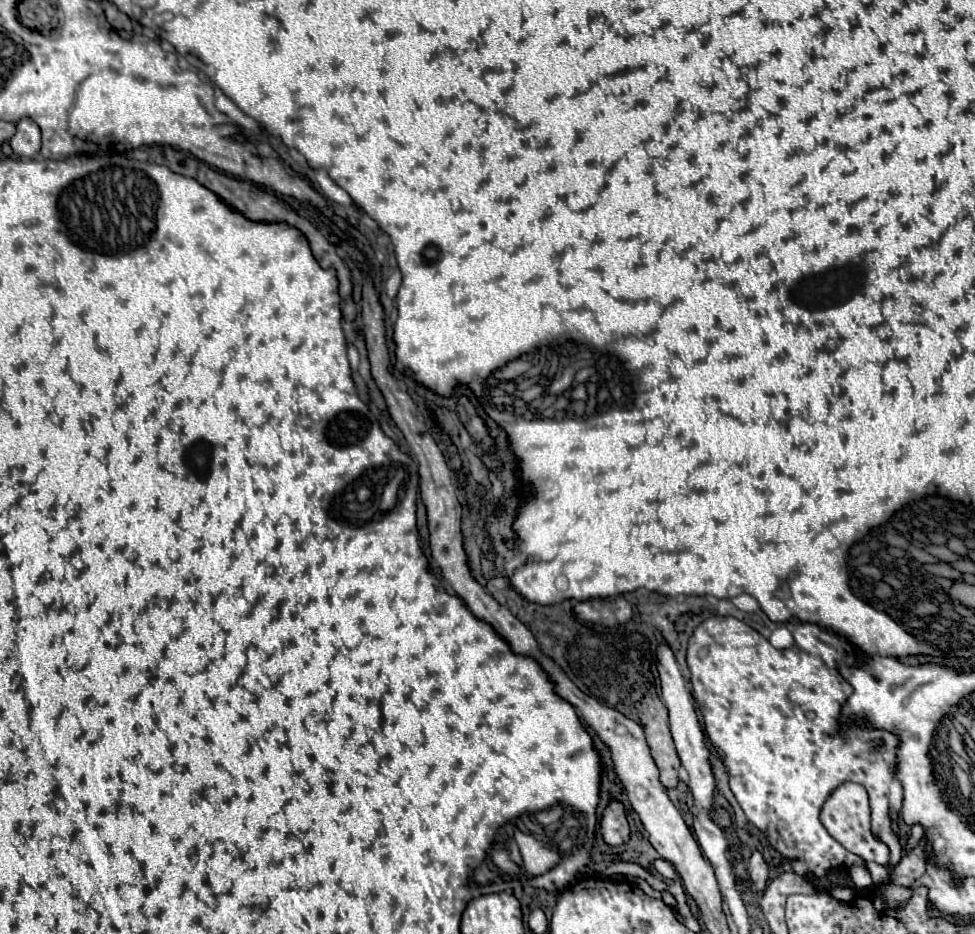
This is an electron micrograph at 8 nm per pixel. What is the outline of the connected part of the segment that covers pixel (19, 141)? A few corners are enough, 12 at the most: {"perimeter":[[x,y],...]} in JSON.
{"perimeter":[[21,119],[11,137],[19,157],[37,159],[41,131],[33,119]]}

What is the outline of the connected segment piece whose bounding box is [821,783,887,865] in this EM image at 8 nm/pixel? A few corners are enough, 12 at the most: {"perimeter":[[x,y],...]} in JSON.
{"perimeter":[[857,783],[835,789],[821,819],[859,857],[887,865],[869,831],[869,799]]}

